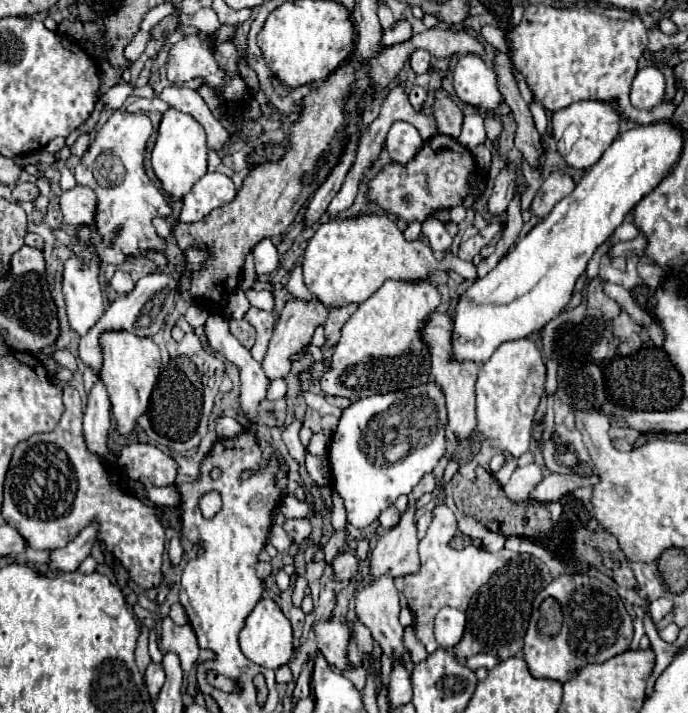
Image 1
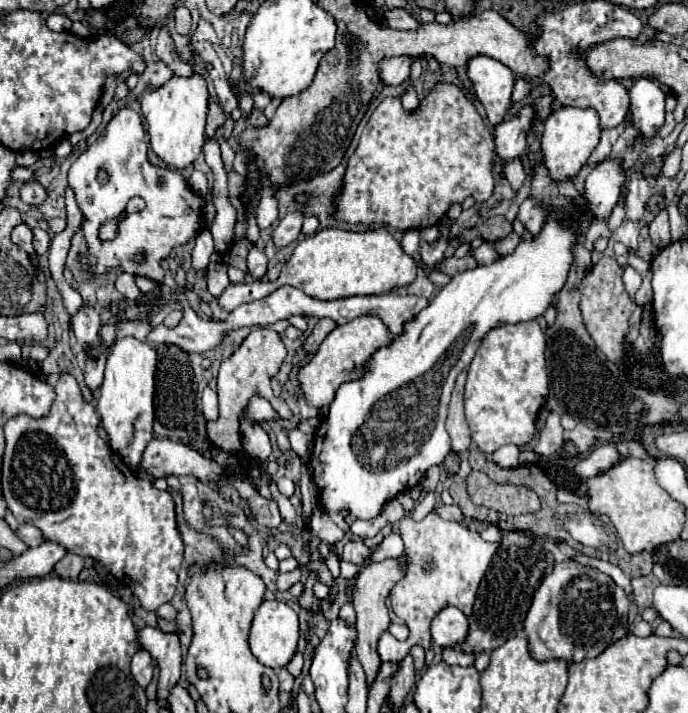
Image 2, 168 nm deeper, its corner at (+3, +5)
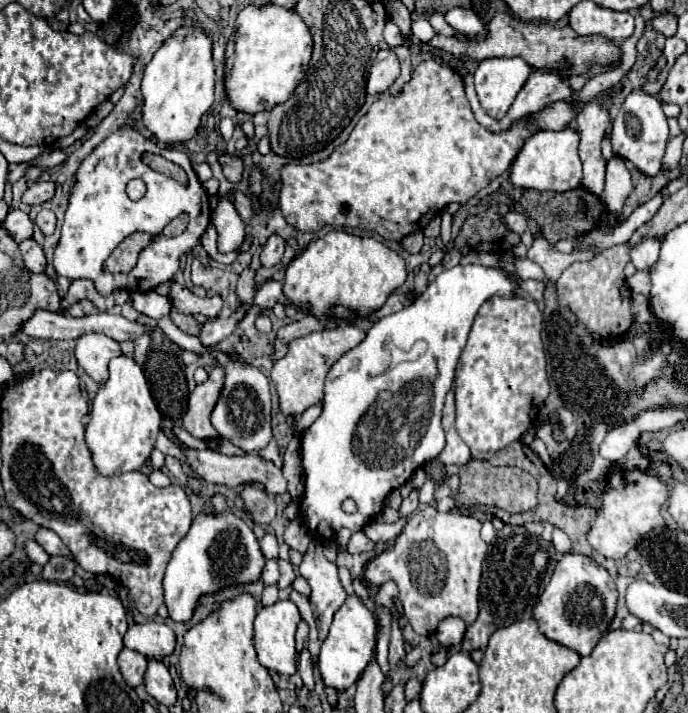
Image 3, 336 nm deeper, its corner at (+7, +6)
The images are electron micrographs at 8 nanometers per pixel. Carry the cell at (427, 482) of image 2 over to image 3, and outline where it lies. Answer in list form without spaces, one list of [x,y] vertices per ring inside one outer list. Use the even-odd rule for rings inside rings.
[[[412,490],[412,494],[404,500],[404,504],[398,512],[400,512],[400,516],[410,516],[416,508],[418,508],[418,490]]]

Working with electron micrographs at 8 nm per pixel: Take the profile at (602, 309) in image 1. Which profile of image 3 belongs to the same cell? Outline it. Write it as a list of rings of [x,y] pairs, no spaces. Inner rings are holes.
[[[620,244],[602,250],[588,262],[574,262],[562,272],[562,276],[556,282],[560,304],[568,306],[578,316],[578,320],[588,330],[592,330],[594,336],[608,338],[608,336],[626,334],[626,330],[632,326],[630,290],[624,282],[626,280],[624,266],[630,262],[628,250],[630,250],[628,244]]]

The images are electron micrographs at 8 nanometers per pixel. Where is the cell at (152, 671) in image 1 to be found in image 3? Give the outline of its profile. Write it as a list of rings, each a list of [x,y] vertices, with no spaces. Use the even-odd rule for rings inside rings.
[[[124,648],[118,656],[118,666],[120,666],[120,672],[124,676],[124,680],[136,688],[144,682],[144,674],[146,674],[146,668],[148,668],[148,662],[146,662],[146,656],[142,656],[140,652],[134,652],[130,648]]]

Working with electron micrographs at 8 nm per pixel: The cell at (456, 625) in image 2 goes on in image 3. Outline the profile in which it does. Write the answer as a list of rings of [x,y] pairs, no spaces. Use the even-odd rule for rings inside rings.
[[[448,616],[444,618],[444,622],[440,622],[440,626],[436,628],[436,640],[450,648],[450,646],[456,646],[462,642],[462,636],[466,632],[466,622],[462,618],[456,618],[456,616]]]

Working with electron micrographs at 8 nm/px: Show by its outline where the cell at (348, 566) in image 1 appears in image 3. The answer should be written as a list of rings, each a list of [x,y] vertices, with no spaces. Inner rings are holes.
[[[354,532],[352,538],[350,538],[350,542],[348,542],[348,546],[346,546],[346,550],[348,550],[350,554],[362,554],[362,552],[368,552],[370,544],[372,544],[372,548],[374,548],[374,542],[370,542],[364,532]]]

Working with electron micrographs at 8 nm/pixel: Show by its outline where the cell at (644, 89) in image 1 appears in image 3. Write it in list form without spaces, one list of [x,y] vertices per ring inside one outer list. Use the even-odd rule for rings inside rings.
[[[642,88],[632,90],[626,96],[626,100],[612,124],[610,142],[612,142],[616,156],[630,160],[640,172],[644,172],[648,176],[658,174],[658,170],[662,166],[666,142],[668,142],[668,122],[662,112],[662,102],[656,96],[644,92]]]

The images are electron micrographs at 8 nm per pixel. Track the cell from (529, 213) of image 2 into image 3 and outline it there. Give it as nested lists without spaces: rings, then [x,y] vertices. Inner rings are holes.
[[[510,210],[510,212],[504,216],[504,222],[506,222],[508,228],[512,228],[514,232],[520,234],[522,242],[526,244],[526,248],[532,246],[534,236],[532,236],[532,232],[528,232],[528,220],[526,220],[524,214],[520,214],[520,212],[516,212],[516,210]]]

